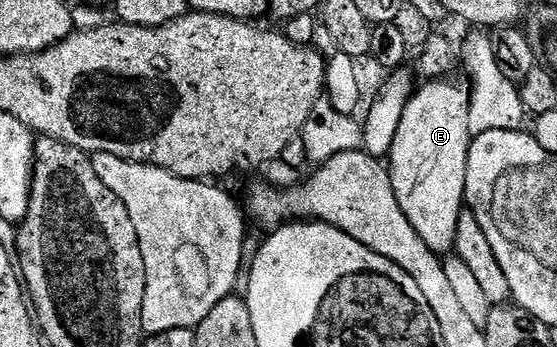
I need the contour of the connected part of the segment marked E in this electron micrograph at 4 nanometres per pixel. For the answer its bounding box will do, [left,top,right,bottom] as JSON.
[389,80,473,255]

